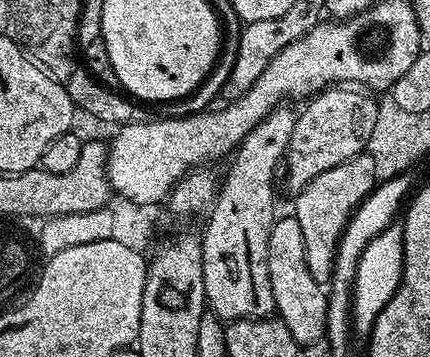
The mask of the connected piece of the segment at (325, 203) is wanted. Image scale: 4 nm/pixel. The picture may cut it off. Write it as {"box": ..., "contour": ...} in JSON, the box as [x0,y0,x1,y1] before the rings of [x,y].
{"box":[295,152,378,282],"contour":[[[362,152],[351,160],[322,172],[320,176],[315,176],[315,180],[311,180],[311,184],[307,184],[307,188],[296,195],[295,216],[299,220],[299,229],[303,232],[303,248],[307,248],[307,268],[311,268],[311,276],[315,276],[317,282],[332,282],[337,241],[341,239],[357,205],[373,191],[378,182],[375,160],[371,160],[368,152]]]}

